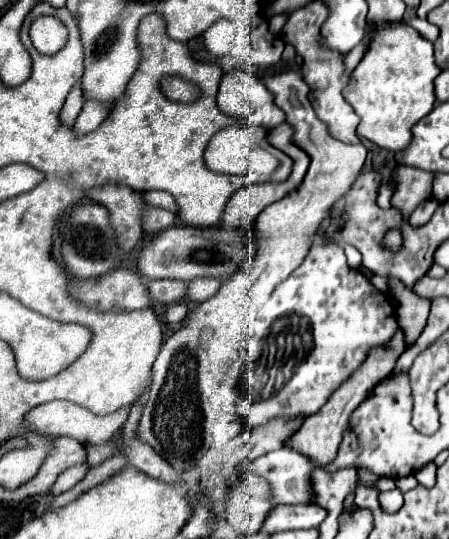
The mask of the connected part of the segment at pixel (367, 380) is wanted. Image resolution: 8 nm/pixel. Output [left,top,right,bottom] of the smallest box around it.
[287,328,409,466]

